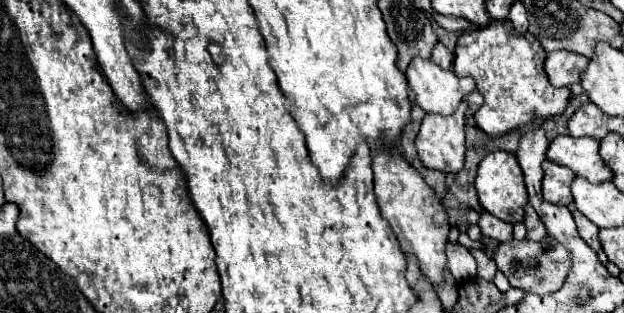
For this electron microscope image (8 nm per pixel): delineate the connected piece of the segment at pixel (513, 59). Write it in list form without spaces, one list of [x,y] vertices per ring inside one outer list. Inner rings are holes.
[[[494,20],[490,26],[464,32],[454,50],[454,74],[470,76],[484,96],[482,108],[474,114],[480,130],[488,136],[502,136],[532,120],[562,114],[570,100],[570,88],[554,88],[544,72],[546,52],[532,34],[518,34],[510,20]]]

